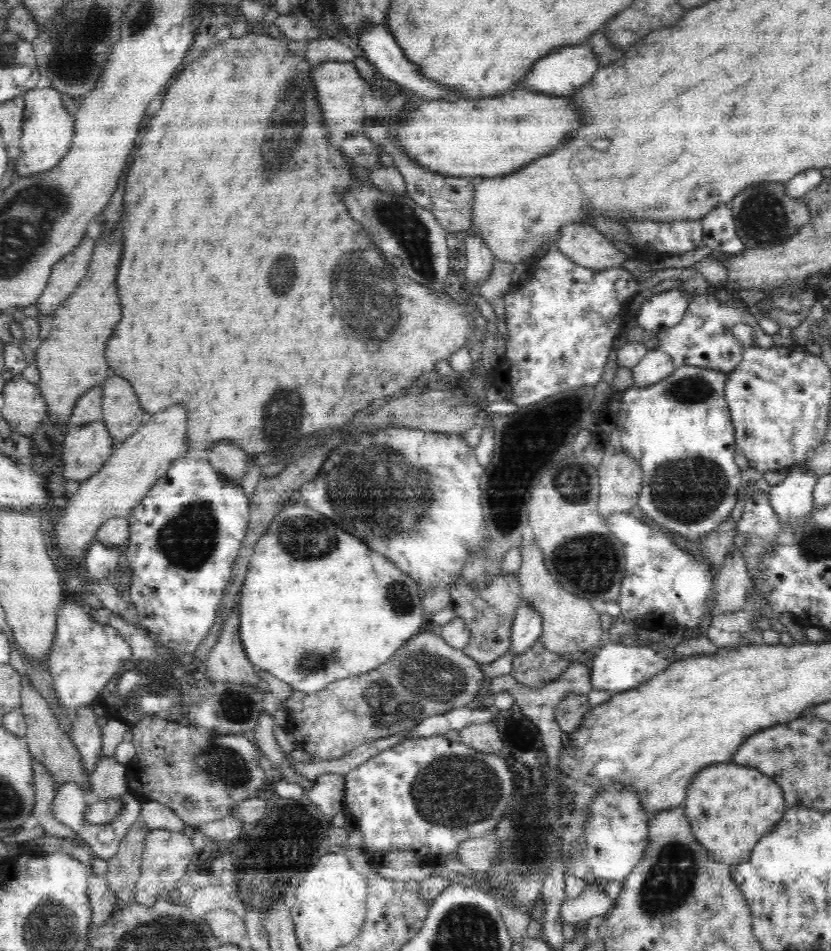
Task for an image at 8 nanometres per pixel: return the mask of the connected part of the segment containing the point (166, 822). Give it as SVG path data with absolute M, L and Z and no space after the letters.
M153 800L141 802L140 818L145 828L150 831L166 829L172 832L185 832L189 829L171 808Z

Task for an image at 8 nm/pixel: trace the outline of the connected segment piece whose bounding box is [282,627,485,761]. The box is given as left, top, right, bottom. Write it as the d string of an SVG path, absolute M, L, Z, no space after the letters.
M426 627L408 640L382 666L366 674L350 676L330 683L314 694L293 690L292 695L282 703L288 710L288 723L285 728L287 732L294 735L296 748L311 754L315 761L339 759L362 744L388 738L391 734L402 730L411 730L424 718L470 704L475 700L484 677L479 662L463 651L450 647L439 636L436 628Z

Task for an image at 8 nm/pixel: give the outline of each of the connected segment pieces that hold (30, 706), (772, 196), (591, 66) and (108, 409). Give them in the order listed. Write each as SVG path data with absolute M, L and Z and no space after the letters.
M21 677L20 708L26 722L27 729L24 737L27 740L30 754L33 759L40 761L50 771L50 777L56 783L56 791L61 784L76 782L82 787L82 791L90 792L90 774L85 772L80 752L75 747L71 735L60 729L60 724L52 714L44 696L36 691L36 688L26 677Z
M786 182L752 184L732 200L735 226L746 249L770 248L788 242L810 220L811 214L802 198L790 198L785 192Z
M588 42L560 46L556 50L552 50L552 52L548 52L544 58L536 60L532 64L532 70L524 76L524 80L518 82L517 88L554 97L569 97L572 92L578 91L580 87L592 80L599 67L598 57L596 57Z
M112 374L102 384L102 418L114 444L132 435L150 416L144 412L132 386Z

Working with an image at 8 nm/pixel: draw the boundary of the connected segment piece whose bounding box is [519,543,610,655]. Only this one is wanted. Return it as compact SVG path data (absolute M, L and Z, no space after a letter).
M534 543L522 545L522 566L519 572L519 584L521 585L521 600L532 607L542 617L542 634L539 637L544 643L544 649L550 653L570 654L574 652L589 652L602 649L610 643L607 632L600 625L600 614L593 608L593 603L566 591L555 578L548 573L543 561L540 549Z

